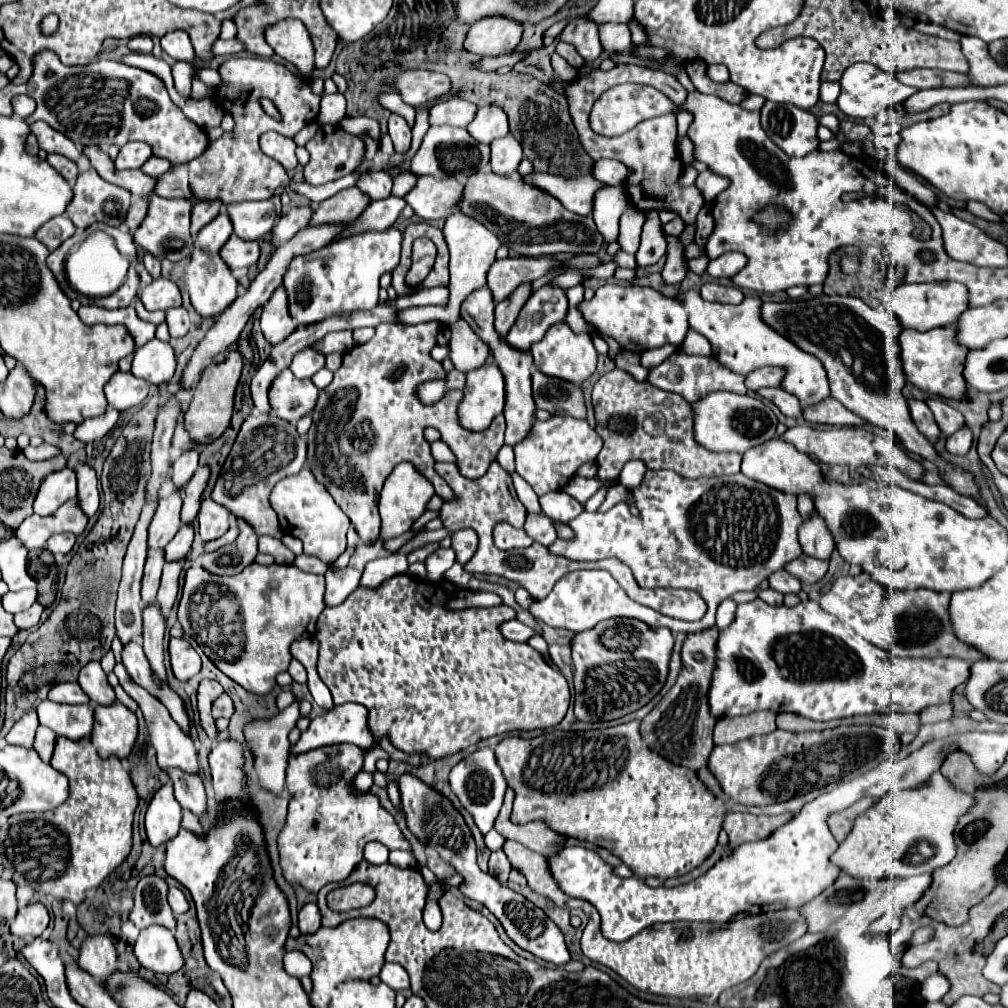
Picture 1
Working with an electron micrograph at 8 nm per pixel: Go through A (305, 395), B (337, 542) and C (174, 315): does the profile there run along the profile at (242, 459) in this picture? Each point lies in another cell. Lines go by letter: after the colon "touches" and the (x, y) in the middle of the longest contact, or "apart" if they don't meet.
A: touches (283, 418)
B: touches (271, 491)
C: apart

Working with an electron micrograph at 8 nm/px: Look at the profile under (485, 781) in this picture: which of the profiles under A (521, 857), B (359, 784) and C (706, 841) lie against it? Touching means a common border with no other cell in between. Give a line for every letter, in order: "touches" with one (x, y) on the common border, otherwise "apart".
A: touches (500, 808)
B: apart
C: touches (499, 768)

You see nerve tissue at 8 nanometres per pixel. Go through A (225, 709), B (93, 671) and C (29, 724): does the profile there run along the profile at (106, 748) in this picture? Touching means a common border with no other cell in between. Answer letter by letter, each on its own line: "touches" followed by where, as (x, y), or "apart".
A: apart
B: touches (105, 704)
C: apart

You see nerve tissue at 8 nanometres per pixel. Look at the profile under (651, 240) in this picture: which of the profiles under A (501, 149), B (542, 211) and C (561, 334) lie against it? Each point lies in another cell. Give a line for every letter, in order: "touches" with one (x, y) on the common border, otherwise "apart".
A: apart
B: apart
C: apart

